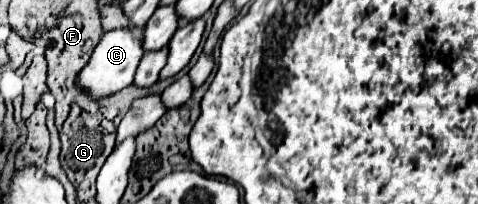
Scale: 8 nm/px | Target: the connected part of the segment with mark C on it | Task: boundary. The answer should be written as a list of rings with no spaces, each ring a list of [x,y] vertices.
[[[120,28],[120,30],[106,32],[100,38],[100,42],[96,44],[88,64],[78,72],[76,86],[92,100],[108,98],[108,96],[112,96],[132,84],[134,70],[136,70],[142,56],[144,56],[144,50],[142,50],[142,34],[140,32],[134,34],[132,28]]]

